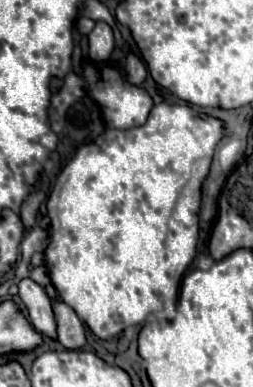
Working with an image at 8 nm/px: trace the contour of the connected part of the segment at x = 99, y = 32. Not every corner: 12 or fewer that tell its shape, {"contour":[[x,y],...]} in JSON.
{"contour":[[97,21],[89,55],[103,63],[113,53],[113,29]]}

